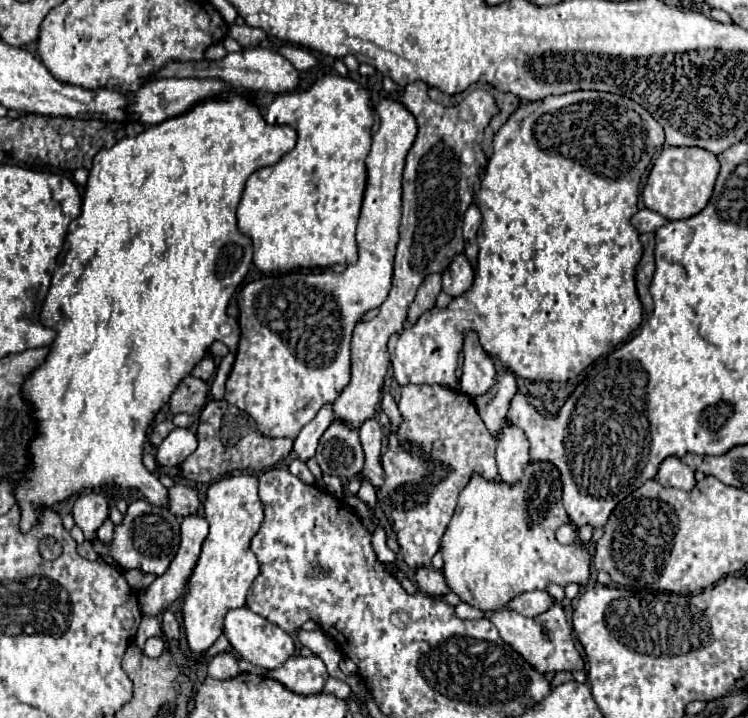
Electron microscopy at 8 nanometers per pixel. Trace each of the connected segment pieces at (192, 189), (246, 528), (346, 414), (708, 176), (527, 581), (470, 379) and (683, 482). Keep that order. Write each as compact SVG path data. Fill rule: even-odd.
M223 92L219 96L197 102L187 112L167 118L161 124L157 124L133 138L119 140L113 148L99 152L93 158L93 168L89 172L81 214L67 228L65 244L57 258L57 266L55 266L55 272L51 278L51 288L47 292L43 310L41 310L41 322L45 326L57 330L57 338L51 344L51 352L49 352L47 360L23 384L23 394L35 408L33 416L37 420L39 432L31 444L31 470L27 472L27 478L21 478L15 484L15 498L17 498L17 504L21 506L21 530L29 530L37 522L37 516L39 516L39 512L35 510L37 506L53 506L53 504L69 498L71 494L81 492L83 488L99 488L99 486L137 488L153 506L169 504L167 488L141 462L143 444L147 442L147 428L151 426L155 414L169 402L177 384L185 376L191 374L191 370L197 362L201 362L205 358L205 348L209 348L209 344L213 344L213 340L223 342L233 352L237 350L239 324L237 324L237 320L227 316L227 304L229 304L233 292L237 290L237 286L243 282L243 278L251 266L253 248L251 248L251 238L239 232L235 212L237 212L247 178L255 170L281 160L281 156L287 154L295 146L295 142L297 142L295 128L291 128L287 124L269 124L263 118L261 108L251 98L237 94L237 92ZM223 324L231 326L231 332L227 336L223 336L219 332L219 328Z
M233 474L225 476L217 482L213 482L207 490L207 500L203 504L205 508L205 520L209 522L209 536L203 542L203 550L199 556L199 562L189 578L187 594L183 598L183 624L185 624L185 636L189 642L189 648L193 654L207 652L213 642L223 634L223 618L231 608L245 606L247 592L259 574L257 558L251 550L251 538L257 534L261 522L263 522L263 502L259 500L259 478L253 474Z
M413 82L405 86L403 96L399 98L417 118L419 134L407 154L403 174L403 216L393 262L393 288L379 306L379 314L373 320L355 326L351 340L351 382L333 402L337 420L349 420L357 428L367 418L375 416L389 368L387 342L393 334L403 332L403 322L407 320L407 310L419 284L431 272L445 272L453 256L463 252L463 216L473 202L473 184L487 162L481 150L483 130L497 114L495 100L489 92L471 92L461 104L447 108L433 102L427 90L429 86L425 82ZM463 150L473 150L475 162L471 166L461 162Z
M665 146L659 158L655 160L649 180L643 188L643 202L649 210L659 212L667 220L691 218L707 206L713 194L717 174L719 174L719 160L709 150L687 148L687 146L681 148Z
M529 462L517 484L507 484L499 478L487 480L479 474L471 476L459 494L455 514L441 538L441 554L445 562L443 574L449 588L461 598L461 602L467 602L479 610L503 610L513 596L527 590L545 590L545 586L553 583L567 586L577 582L579 586L587 586L591 578L587 548L583 544L563 546L555 538L555 530L569 522L561 496L561 474L551 462Z
M469 330L463 338L463 376L461 376L461 392L475 398L487 392L495 384L495 362L493 358L481 348L479 336Z
M669 456L669 458L665 458L661 462L655 480L661 486L671 486L671 488L679 488L679 490L691 490L693 484L695 484L695 472L687 464L683 464L679 458Z

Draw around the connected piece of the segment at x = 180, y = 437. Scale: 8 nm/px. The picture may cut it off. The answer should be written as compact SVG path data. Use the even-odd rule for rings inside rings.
M175 428L159 446L157 446L157 462L159 466L179 466L193 450L197 448L197 438L185 428Z

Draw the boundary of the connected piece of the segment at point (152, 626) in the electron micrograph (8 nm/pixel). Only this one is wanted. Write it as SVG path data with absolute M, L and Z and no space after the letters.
M143 616L141 623L138 627L135 641L137 646L140 648L140 650L143 652L145 641L147 638L154 636L158 633L158 636L162 632L161 623L157 618L147 618L148 616Z

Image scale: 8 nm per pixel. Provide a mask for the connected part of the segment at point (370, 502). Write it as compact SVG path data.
M362 479L361 487L357 495L371 508L371 510L373 510L373 512L375 512L377 503L376 488L366 479Z

